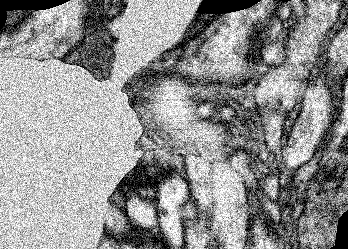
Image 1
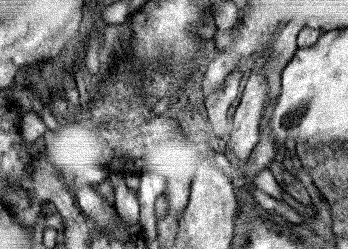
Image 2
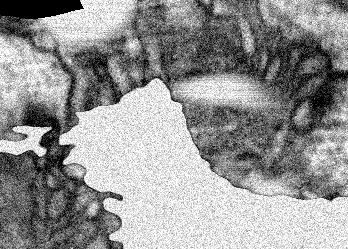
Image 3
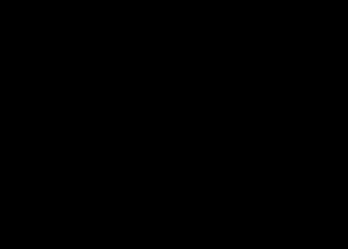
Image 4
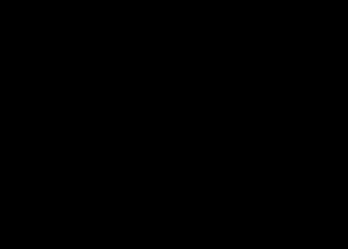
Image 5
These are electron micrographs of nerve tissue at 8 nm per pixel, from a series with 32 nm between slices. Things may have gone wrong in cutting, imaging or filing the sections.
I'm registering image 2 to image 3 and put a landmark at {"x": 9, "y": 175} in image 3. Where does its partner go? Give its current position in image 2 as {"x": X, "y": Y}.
{"x": 321, "y": 152}

